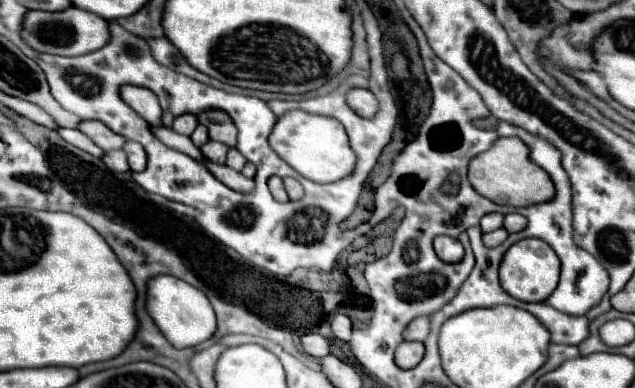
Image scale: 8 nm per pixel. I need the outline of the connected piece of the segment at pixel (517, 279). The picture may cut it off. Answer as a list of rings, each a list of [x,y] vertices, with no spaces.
[[[522,239],[514,243],[502,257],[500,263],[500,285],[506,293],[512,297],[518,297],[520,301],[526,303],[540,303],[544,301],[554,287],[558,285],[560,277],[560,259],[558,255],[550,249],[548,243],[542,239]]]

